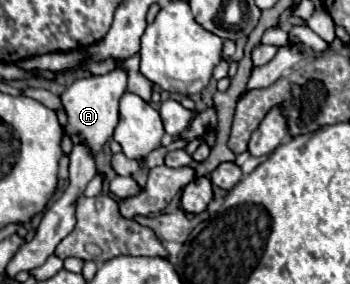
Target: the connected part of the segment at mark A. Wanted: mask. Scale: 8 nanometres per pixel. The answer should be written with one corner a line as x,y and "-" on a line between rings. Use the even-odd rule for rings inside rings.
114,67
106,75
90,75
76,79
64,93
62,93
62,105
68,115
66,131
72,135
74,143
86,143
92,153
100,151
102,145
112,137
114,127
118,125
118,101
122,93
126,93
126,81
128,75
122,67

